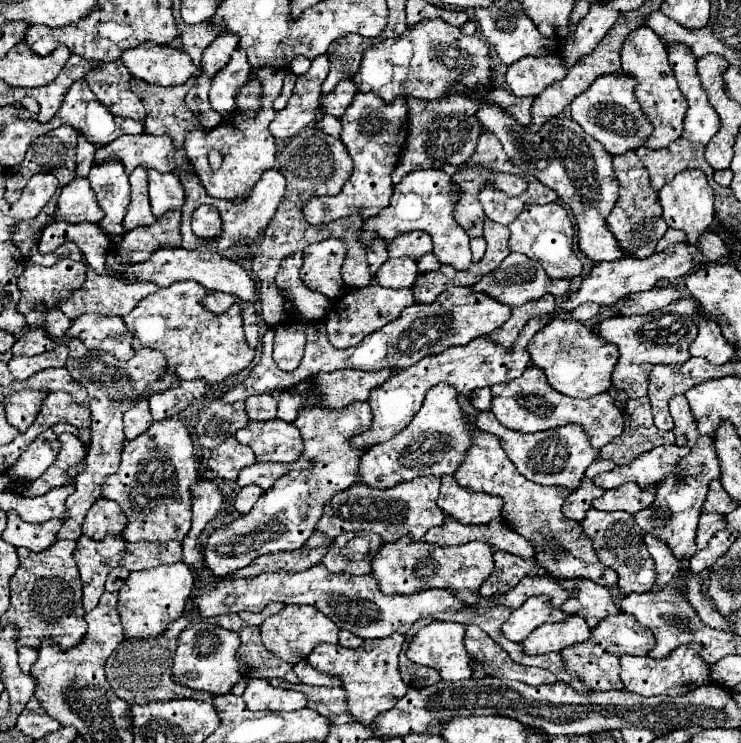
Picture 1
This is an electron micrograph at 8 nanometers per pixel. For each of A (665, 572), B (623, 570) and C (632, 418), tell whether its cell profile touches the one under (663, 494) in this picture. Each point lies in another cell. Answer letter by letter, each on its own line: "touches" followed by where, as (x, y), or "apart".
A: touches (667, 545)
B: touches (637, 524)
C: touches (674, 436)

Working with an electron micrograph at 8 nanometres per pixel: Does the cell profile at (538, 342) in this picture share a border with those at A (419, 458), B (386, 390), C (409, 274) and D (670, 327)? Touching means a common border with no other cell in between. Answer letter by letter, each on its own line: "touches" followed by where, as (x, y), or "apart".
A: apart
B: touches (533, 336)
C: apart
D: touches (618, 350)

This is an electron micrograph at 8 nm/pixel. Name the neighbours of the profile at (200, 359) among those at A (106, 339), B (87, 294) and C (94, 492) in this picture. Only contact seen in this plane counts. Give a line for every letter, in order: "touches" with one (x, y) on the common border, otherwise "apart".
A: touches (129, 331)
B: touches (139, 300)
C: touches (159, 353)

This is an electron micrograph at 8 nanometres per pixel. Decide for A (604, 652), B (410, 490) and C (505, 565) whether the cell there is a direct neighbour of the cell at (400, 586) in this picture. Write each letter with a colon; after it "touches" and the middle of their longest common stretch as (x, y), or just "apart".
A: apart
B: touches (405, 536)
C: touches (490, 573)

